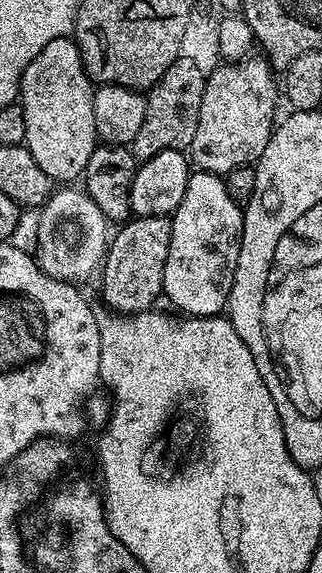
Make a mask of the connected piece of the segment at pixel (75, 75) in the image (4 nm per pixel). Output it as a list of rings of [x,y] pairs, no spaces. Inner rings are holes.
[[[72,36],[51,39],[31,63],[27,63],[27,71],[21,76],[21,92],[19,104],[24,119],[24,144],[31,151],[35,163],[43,168],[44,173],[57,183],[71,183],[84,174],[86,165],[94,149],[98,146],[99,138],[95,127],[95,107],[93,106],[94,82],[89,80],[83,67],[83,59],[76,41]]]

